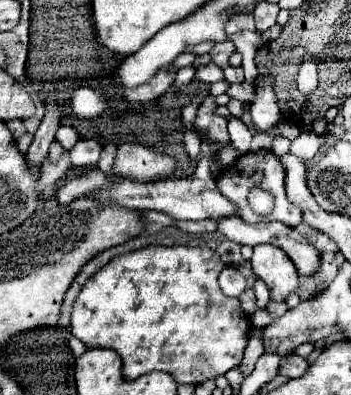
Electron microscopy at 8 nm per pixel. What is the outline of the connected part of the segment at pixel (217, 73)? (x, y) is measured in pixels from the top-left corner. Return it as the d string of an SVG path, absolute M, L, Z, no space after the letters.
M213 61L209 65L205 65L205 67L199 67L195 71L195 77L199 81L203 81L203 83L217 83L217 81L223 81L225 79L223 77L223 69L219 65L215 65Z

